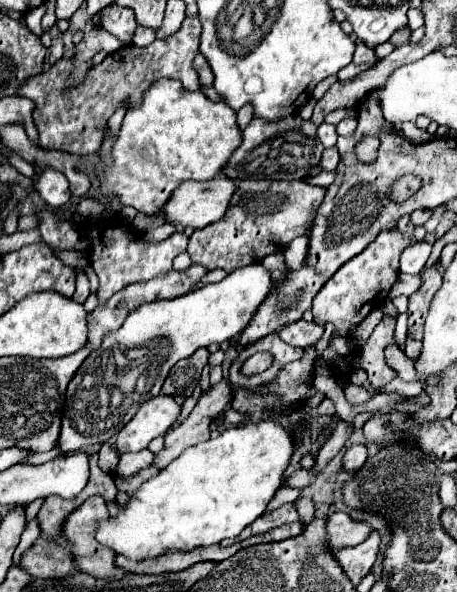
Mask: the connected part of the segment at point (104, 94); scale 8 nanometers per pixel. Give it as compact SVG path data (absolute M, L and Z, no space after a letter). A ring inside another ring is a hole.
M184 17L180 29L170 37L158 39L148 47L124 45L118 51L106 55L106 59L92 67L82 83L74 89L66 89L66 81L70 79L72 65L70 59L60 59L48 71L38 77L30 77L24 87L20 87L18 95L32 100L35 104L34 123L38 127L38 143L48 149L62 149L68 153L92 155L100 151L104 139L104 127L108 119L114 115L118 107L136 109L142 105L144 93L148 87L160 77L178 79L186 89L192 87L194 57L198 55L198 39L200 39L200 17Z

